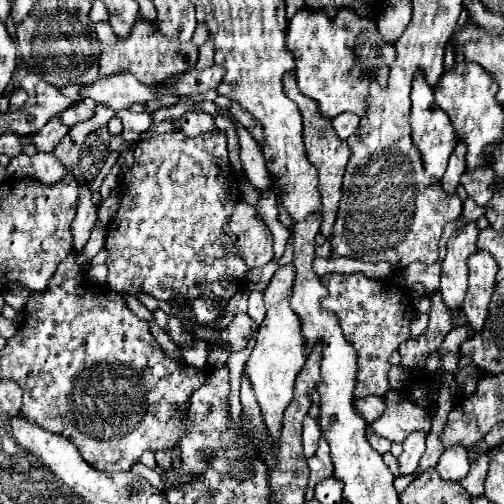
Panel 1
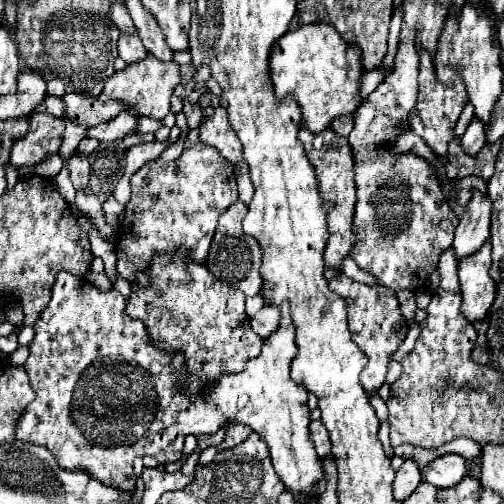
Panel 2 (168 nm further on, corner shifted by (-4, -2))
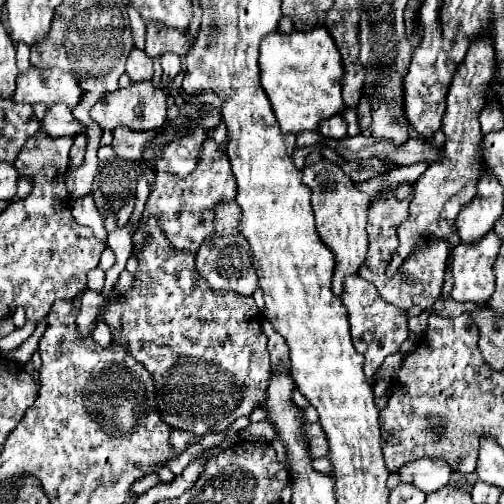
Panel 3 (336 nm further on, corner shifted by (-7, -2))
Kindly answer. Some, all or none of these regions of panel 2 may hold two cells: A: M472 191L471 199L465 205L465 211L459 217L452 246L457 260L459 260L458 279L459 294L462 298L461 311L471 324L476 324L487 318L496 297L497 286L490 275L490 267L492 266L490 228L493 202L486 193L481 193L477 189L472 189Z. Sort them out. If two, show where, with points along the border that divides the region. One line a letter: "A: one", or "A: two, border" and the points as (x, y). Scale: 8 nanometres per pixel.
A: two, border (489, 240), (474, 253), (457, 259)

